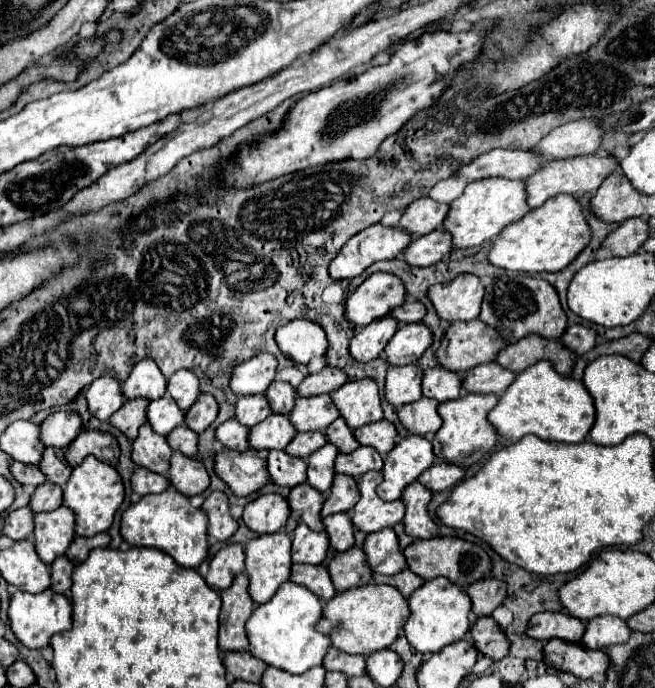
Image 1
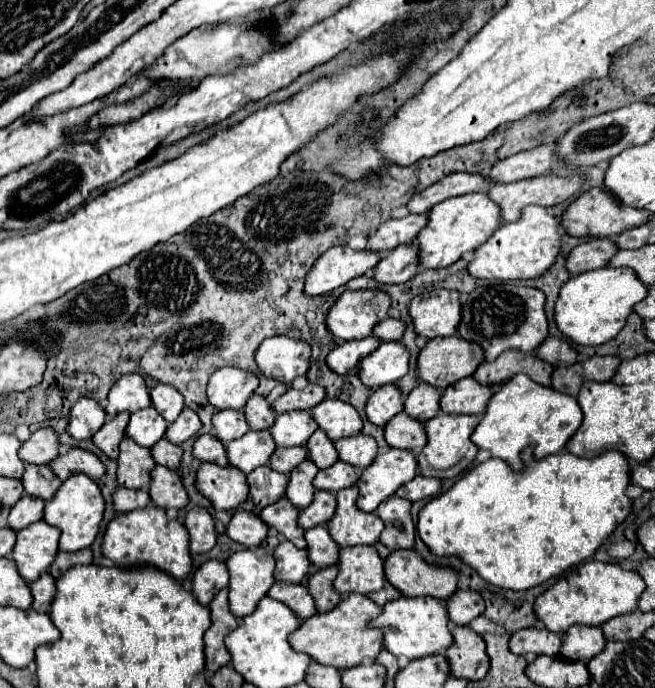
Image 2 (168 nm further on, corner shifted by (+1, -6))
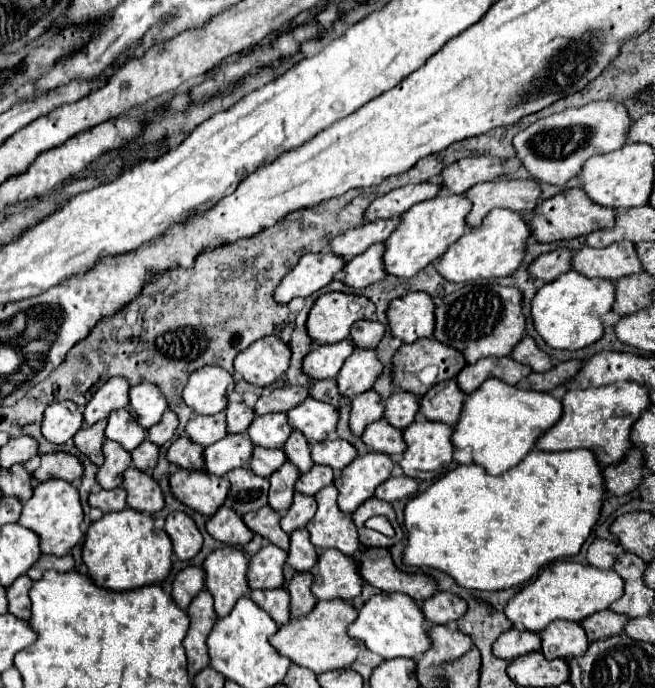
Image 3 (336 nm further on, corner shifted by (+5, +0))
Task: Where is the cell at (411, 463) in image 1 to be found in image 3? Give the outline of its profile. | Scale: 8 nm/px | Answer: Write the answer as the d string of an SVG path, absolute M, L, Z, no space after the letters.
M366 453L364 457L356 457L348 467L344 467L340 471L340 477L334 479L334 487L338 483L338 507L344 513L354 513L366 499L370 499L374 495L374 489L384 483L390 477L390 471L394 467L394 461L382 453Z

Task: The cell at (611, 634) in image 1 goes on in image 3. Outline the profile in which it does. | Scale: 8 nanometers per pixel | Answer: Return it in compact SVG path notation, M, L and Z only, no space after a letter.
M554 621L542 633L542 655L546 659L572 659L588 649L588 639L584 629L572 621Z

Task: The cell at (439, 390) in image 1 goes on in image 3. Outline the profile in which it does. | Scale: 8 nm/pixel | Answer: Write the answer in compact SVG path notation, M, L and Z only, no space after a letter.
M394 391L386 401L384 401L384 419L396 427L396 429L406 429L418 413L418 397L406 391Z

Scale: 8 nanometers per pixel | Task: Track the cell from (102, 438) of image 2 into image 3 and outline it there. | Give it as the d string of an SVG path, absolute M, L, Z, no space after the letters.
M106 419L98 421L92 427L82 427L76 435L74 435L74 445L80 453L84 453L94 465L102 465L104 455L102 455L102 443L104 443L104 427L106 427Z

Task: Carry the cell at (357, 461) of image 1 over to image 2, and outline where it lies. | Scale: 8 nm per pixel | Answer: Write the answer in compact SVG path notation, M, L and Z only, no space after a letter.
M338 461L332 467L322 469L318 473L318 477L314 479L314 487L330 491L330 493L336 493L338 489L356 485L358 477L360 477L360 471L354 469L354 465L346 465L344 461Z

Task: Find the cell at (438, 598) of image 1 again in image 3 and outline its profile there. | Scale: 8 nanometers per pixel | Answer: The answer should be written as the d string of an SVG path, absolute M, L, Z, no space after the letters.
M378 593L370 597L358 611L356 621L350 623L348 635L356 641L362 641L372 653L380 655L382 659L418 659L430 647L430 637L424 627L420 605L402 593Z

